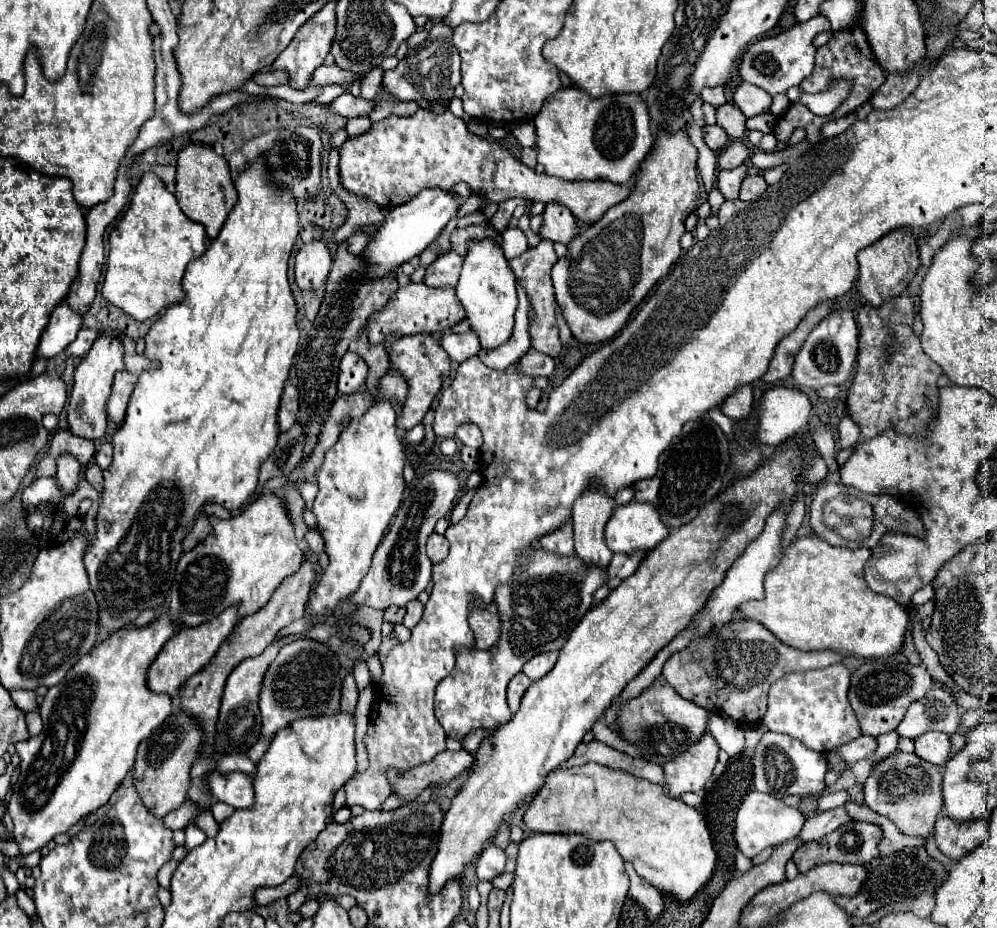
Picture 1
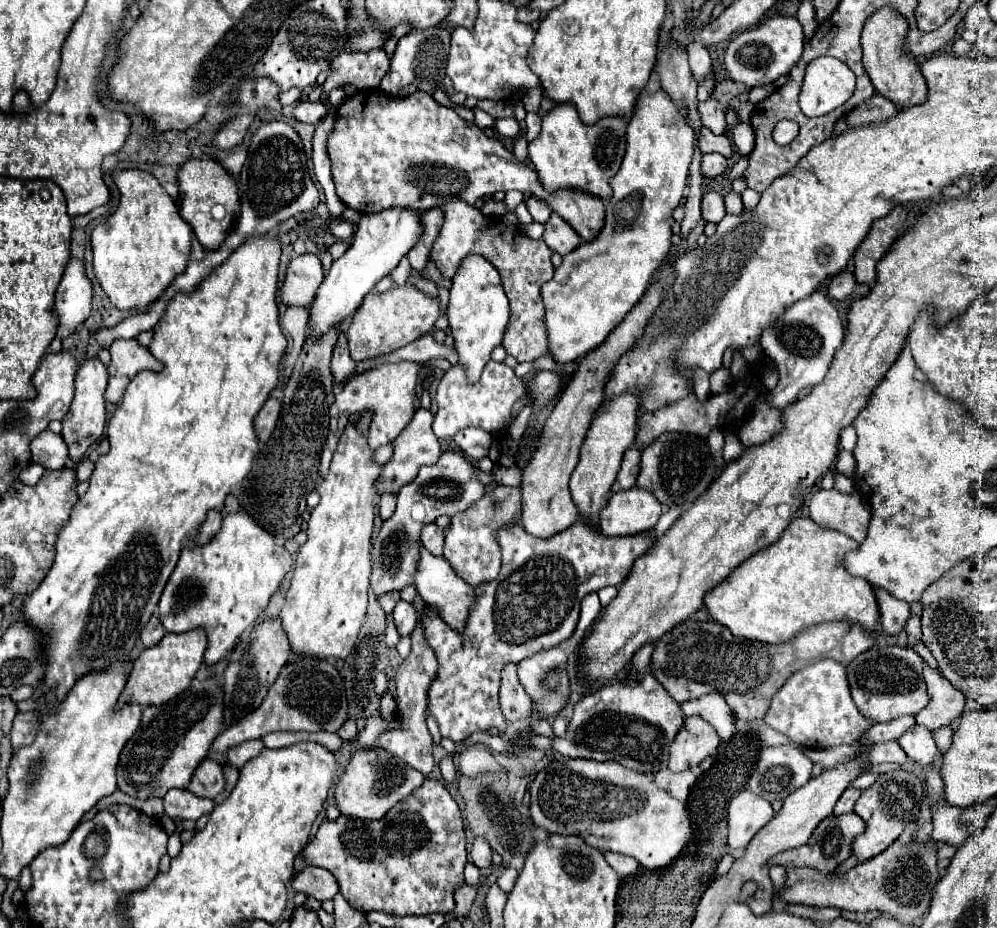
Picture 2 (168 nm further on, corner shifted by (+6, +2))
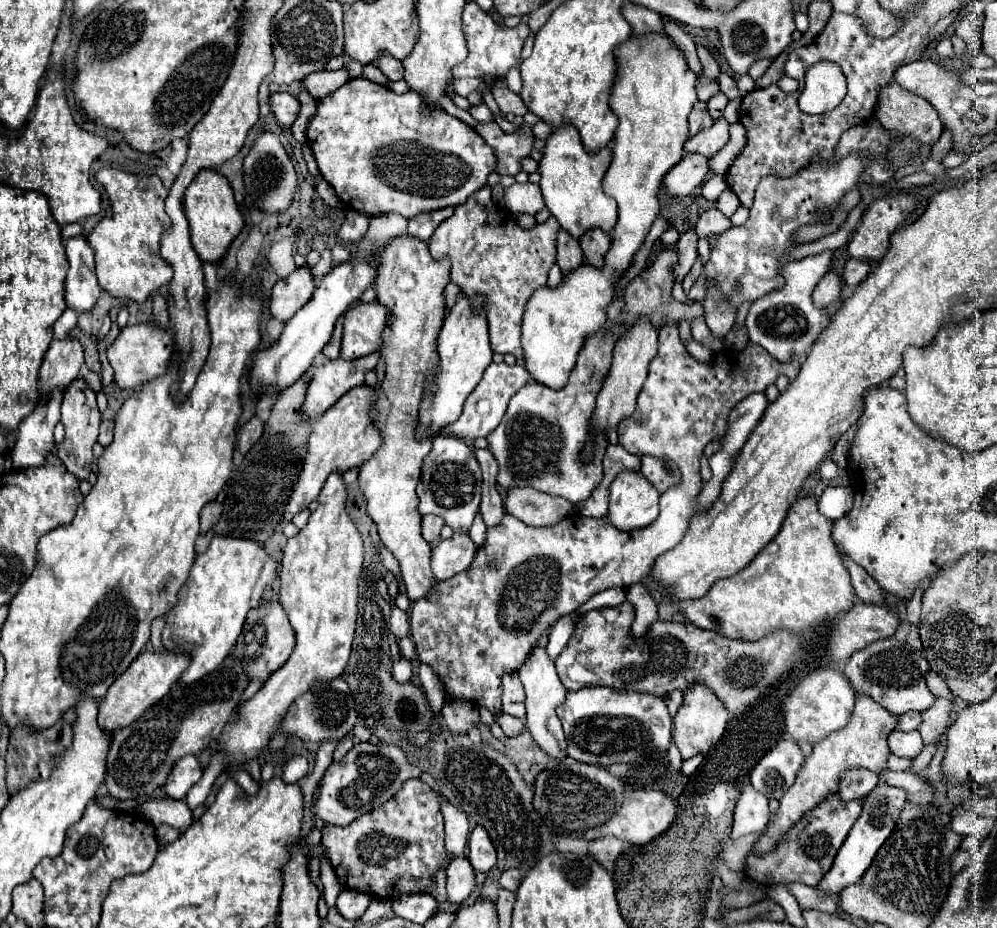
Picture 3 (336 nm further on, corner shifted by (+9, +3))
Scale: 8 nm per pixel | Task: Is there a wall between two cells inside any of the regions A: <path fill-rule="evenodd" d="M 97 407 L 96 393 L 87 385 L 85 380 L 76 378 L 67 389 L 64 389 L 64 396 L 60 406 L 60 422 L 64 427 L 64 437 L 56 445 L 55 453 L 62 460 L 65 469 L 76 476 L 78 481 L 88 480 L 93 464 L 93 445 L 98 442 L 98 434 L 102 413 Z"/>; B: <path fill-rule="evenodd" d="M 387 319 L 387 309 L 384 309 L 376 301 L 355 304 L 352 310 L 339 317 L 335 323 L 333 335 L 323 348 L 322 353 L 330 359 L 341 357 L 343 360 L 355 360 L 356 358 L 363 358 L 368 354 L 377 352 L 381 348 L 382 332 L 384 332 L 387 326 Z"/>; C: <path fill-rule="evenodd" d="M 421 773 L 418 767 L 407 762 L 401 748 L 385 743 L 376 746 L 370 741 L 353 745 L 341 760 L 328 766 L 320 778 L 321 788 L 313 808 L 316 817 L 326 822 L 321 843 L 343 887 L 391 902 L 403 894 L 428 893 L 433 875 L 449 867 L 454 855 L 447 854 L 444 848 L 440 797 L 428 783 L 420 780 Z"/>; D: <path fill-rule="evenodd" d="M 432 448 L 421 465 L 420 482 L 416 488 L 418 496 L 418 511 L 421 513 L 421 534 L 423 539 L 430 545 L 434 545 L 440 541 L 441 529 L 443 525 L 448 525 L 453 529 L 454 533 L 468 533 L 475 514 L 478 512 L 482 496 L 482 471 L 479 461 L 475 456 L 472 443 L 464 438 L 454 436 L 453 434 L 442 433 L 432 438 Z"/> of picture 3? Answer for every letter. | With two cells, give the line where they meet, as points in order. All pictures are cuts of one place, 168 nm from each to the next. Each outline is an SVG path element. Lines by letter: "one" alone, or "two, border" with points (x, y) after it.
A: one
B: two, border (343, 316), (339, 349), (340, 356)
C: two, border (419, 778), (407, 779), (392, 797), (369, 812), (362, 813), (347, 825), (326, 824)
D: two, border (422, 517), (425, 514), (439, 515), (446, 524)

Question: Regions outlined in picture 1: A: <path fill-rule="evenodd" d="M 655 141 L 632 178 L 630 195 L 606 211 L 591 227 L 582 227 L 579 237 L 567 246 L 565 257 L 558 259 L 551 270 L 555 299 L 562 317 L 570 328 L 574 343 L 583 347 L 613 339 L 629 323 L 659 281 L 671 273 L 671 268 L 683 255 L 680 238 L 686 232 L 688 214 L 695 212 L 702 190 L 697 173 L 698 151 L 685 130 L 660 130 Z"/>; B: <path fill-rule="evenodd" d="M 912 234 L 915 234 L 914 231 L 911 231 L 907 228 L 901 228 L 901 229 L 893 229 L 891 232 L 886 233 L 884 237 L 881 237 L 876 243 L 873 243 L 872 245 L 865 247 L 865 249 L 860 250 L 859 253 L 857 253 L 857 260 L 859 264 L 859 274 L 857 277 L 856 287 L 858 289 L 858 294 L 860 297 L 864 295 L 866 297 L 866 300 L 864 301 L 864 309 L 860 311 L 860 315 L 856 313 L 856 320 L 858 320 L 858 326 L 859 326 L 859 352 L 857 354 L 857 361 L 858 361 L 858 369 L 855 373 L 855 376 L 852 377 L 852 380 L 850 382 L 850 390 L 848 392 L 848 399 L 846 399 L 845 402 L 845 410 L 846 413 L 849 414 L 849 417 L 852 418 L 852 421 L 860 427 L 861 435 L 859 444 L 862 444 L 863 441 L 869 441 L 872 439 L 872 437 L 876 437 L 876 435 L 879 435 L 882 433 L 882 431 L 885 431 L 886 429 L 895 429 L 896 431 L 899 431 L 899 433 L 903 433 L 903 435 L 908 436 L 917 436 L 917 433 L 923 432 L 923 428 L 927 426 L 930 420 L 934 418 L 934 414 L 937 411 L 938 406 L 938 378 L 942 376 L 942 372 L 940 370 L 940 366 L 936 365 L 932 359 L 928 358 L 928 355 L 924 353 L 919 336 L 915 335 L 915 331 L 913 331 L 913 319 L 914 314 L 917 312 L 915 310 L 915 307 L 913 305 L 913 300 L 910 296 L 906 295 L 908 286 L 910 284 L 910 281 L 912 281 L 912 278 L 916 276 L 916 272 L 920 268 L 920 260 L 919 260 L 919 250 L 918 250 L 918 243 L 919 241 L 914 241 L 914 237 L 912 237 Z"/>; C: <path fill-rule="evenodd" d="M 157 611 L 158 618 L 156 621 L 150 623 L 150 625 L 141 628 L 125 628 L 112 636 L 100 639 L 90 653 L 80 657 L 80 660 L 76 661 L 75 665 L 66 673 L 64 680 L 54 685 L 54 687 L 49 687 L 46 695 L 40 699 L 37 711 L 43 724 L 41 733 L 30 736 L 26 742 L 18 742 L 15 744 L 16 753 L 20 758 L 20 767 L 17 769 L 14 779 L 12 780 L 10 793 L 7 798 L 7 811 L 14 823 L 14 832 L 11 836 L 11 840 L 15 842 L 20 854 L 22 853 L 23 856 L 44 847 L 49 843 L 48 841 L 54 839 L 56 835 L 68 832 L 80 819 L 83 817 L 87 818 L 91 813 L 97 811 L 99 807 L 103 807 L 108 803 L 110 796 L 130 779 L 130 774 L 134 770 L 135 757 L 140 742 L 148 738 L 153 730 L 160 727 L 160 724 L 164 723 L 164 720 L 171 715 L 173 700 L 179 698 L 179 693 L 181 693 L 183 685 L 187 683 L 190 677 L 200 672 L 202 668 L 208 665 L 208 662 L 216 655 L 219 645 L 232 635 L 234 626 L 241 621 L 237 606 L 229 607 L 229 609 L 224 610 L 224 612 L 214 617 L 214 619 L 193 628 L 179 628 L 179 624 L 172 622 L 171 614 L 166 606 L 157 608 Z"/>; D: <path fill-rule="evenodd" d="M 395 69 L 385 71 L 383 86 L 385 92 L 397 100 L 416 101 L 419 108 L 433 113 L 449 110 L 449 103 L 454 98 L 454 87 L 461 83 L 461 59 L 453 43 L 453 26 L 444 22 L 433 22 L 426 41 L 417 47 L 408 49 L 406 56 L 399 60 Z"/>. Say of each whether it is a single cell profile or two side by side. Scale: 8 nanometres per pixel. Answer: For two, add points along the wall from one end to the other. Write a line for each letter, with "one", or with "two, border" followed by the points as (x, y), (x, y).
A: one
B: two, border (905, 294), (890, 297), (877, 306), (864, 303)
C: two, border (179, 628), (161, 646), (146, 671), (146, 685), (153, 692), (166, 693), (172, 700)
D: one

